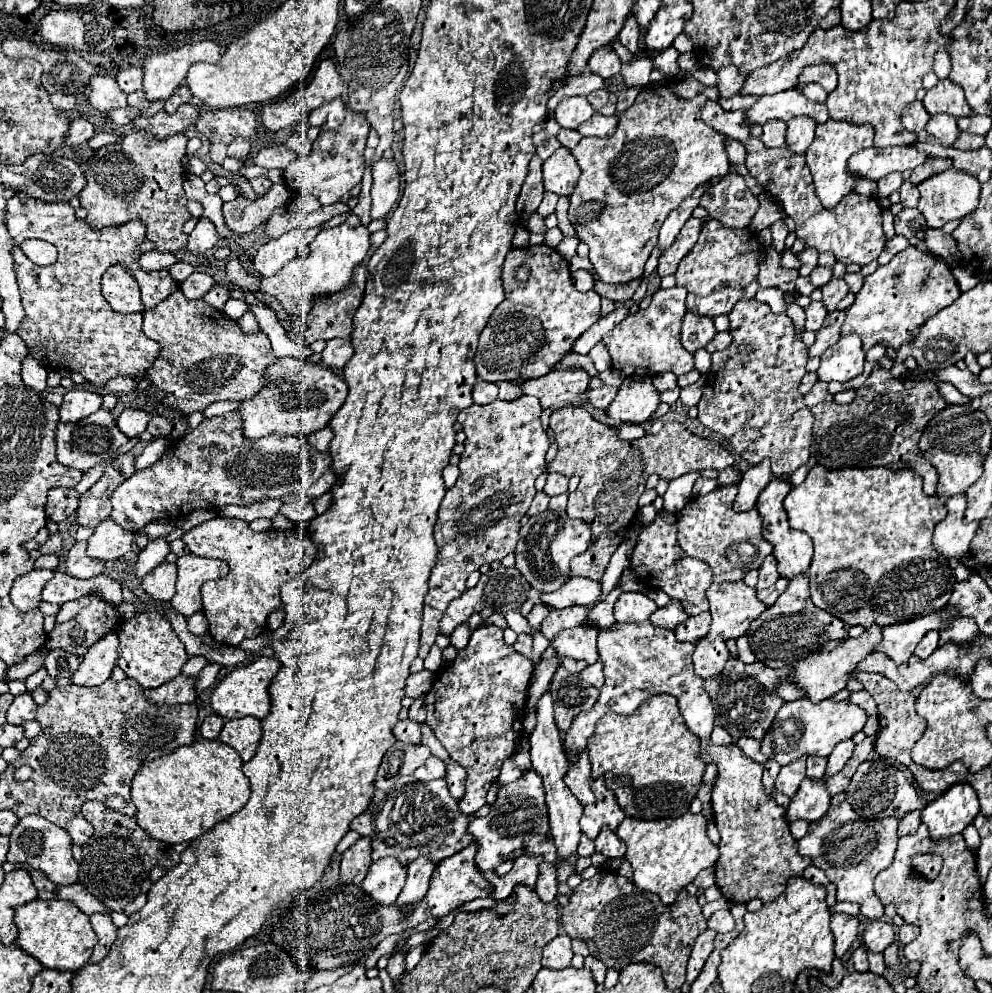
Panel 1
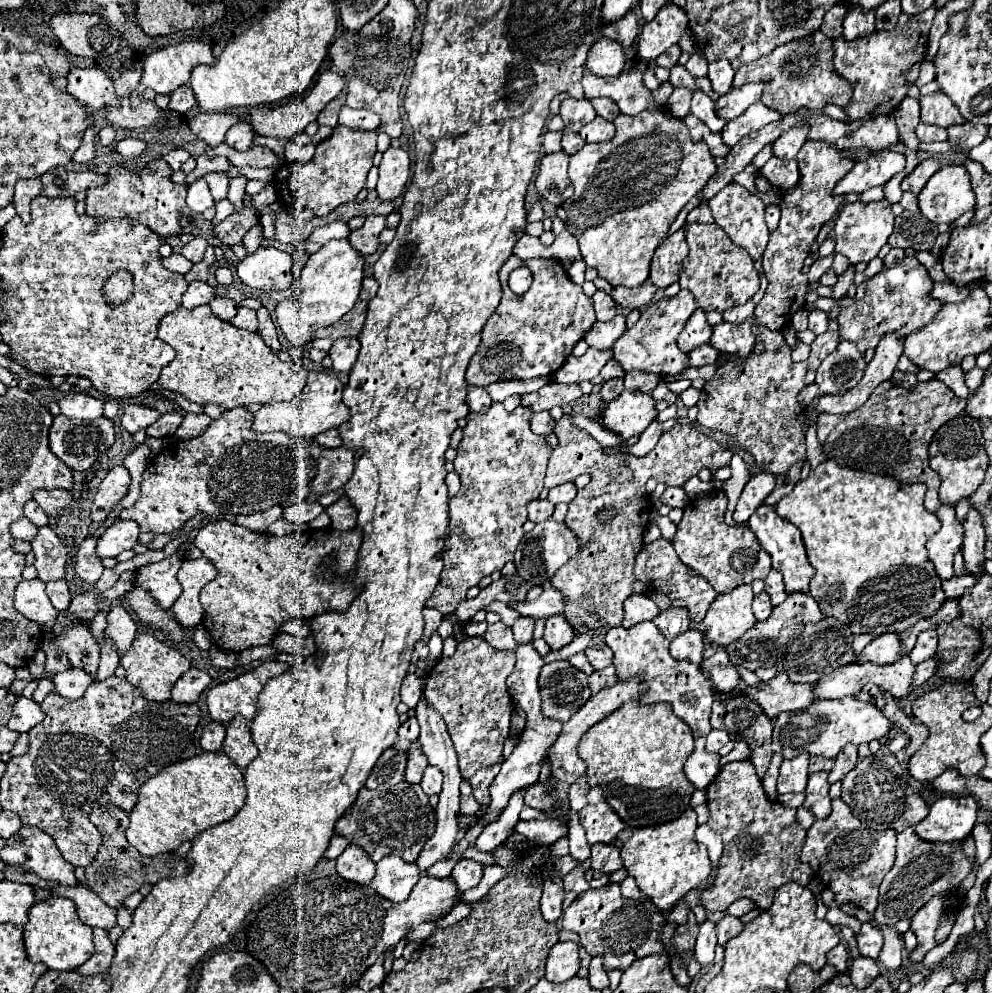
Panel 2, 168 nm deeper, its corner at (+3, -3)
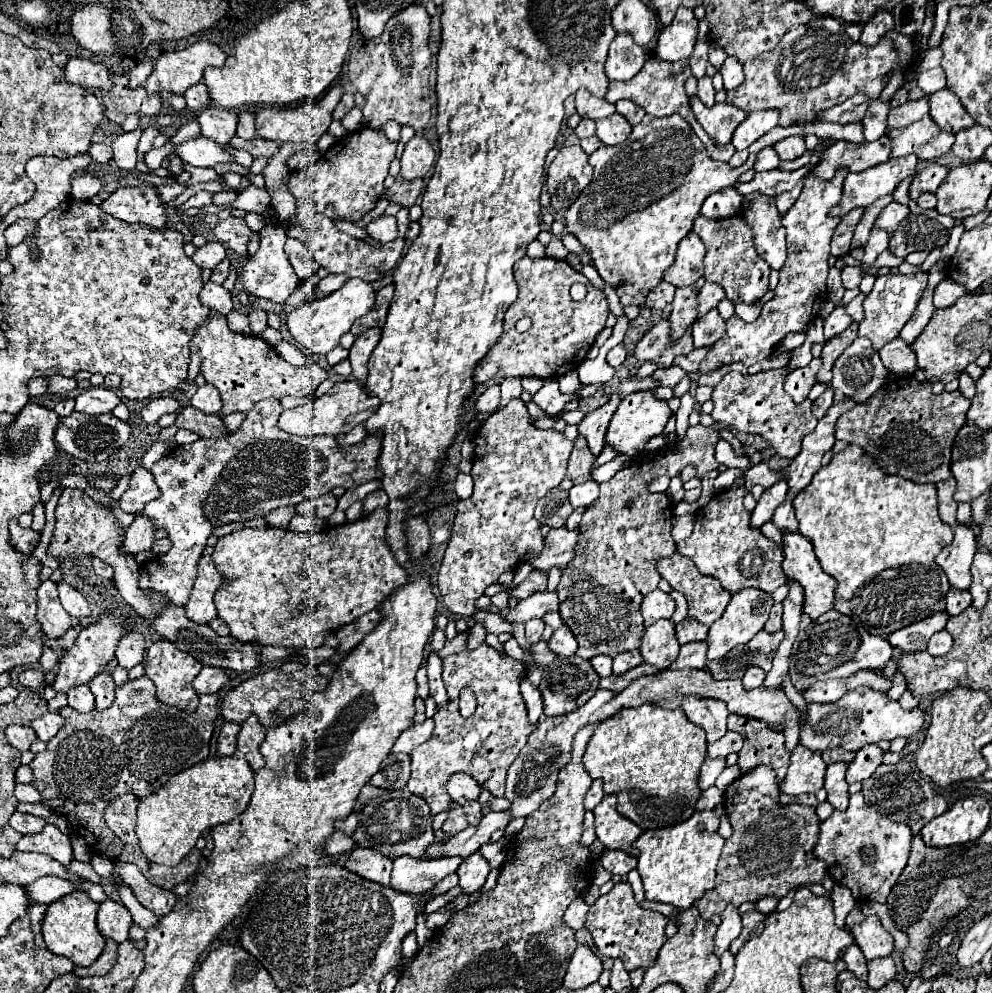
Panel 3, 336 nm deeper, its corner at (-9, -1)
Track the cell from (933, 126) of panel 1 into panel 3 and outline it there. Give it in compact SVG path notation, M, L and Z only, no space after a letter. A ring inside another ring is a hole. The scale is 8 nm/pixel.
M930 115L902 129L888 129L892 151L890 157L906 157L914 153L920 161L930 161L946 155L954 145L954 135L942 131Z

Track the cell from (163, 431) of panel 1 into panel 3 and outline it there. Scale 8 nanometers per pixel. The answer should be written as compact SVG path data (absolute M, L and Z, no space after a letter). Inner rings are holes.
M190 405L184 411L180 411L180 415L176 419L176 425L194 431L200 437L220 439L220 437L230 435L230 431L224 427L224 421L222 421L220 415L202 413L202 411L198 411L198 409L190 407Z

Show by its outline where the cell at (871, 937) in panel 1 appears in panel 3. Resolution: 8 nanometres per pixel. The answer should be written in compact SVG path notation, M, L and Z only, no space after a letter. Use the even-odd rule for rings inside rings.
M876 915L866 917L858 925L852 925L850 933L852 933L856 945L862 949L862 953L864 953L864 957L868 961L888 957L894 951L894 939L882 927L882 923L880 923L880 919Z

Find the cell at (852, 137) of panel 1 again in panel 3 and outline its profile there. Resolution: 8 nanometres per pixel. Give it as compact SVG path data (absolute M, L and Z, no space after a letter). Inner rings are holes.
M840 169L832 181L822 181L810 173L802 179L804 189L798 201L782 217L782 225L786 227L788 259L786 265L780 269L780 283L774 291L774 297L762 307L762 313L754 323L744 323L736 315L726 321L726 335L710 347L710 353L700 363L700 373L710 373L736 361L744 365L754 365L766 359L788 333L804 333L808 323L816 319L818 309L826 299L830 239L836 225L840 223L838 217L828 217L828 211L842 197L842 181L846 175L848 171Z

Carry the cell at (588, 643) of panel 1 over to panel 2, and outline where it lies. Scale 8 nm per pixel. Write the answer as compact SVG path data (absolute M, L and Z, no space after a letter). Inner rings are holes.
M604 643L598 647L588 647L584 651L584 655L588 657L588 661L594 669L604 669L612 663L612 651L608 651L608 647L604 647Z

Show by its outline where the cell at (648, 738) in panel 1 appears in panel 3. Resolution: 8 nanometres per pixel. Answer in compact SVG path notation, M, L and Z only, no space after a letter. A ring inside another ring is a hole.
M644 703L636 709L622 709L616 717L604 719L592 733L586 753L584 767L592 779L604 781L604 793L618 797L618 811L640 829L660 829L668 825L682 823L692 817L696 811L694 805L700 797L698 771L706 759L706 735L704 729L698 729L688 721L682 709L670 711L650 703Z

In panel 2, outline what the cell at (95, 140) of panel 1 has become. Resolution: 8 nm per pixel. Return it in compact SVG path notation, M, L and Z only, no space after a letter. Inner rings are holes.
M122 139L114 143L114 151L124 155L128 161L140 161L144 149L146 149L146 143L140 139Z

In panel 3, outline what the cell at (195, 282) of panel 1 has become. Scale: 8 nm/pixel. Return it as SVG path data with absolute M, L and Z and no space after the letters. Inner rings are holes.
M212 281L204 283L204 287L200 291L200 301L204 305L208 305L210 309L214 309L216 313L220 313L222 317L226 317L232 311L232 307L234 307L230 293L222 285L216 285Z

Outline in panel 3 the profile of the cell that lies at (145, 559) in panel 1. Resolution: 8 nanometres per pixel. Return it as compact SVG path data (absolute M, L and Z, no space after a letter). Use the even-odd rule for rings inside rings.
M130 631L130 633L126 633L120 639L118 649L116 649L116 659L118 659L120 667L124 667L126 671L130 671L132 667L136 667L136 665L142 663L144 653L146 653L146 641L144 641L142 633Z

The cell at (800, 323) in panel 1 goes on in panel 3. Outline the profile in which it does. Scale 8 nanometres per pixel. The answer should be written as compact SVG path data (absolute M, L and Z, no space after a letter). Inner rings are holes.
M812 359L808 367L802 367L802 369L796 369L796 371L790 371L786 375L786 381L784 381L784 391L796 401L804 401L810 393L810 389L814 387L816 383L816 371L822 367L822 361L820 359Z

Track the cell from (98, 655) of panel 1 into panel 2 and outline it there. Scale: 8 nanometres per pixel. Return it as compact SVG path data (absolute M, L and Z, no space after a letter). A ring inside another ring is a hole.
M70 667L68 671L54 675L52 679L56 683L56 693L68 699L80 699L84 691L94 683L94 677L88 675L86 671L80 671L76 667Z

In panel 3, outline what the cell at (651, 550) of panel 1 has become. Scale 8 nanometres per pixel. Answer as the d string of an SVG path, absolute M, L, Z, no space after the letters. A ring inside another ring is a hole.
M674 553L672 557L666 557L666 559L658 561L658 573L672 585L674 591L680 591L686 597L690 619L696 619L698 623L710 627L714 621L718 621L722 617L722 613L724 613L724 609L730 601L730 593L726 589L722 589L720 581L716 581L714 577L702 575L688 557L682 557L680 553Z

